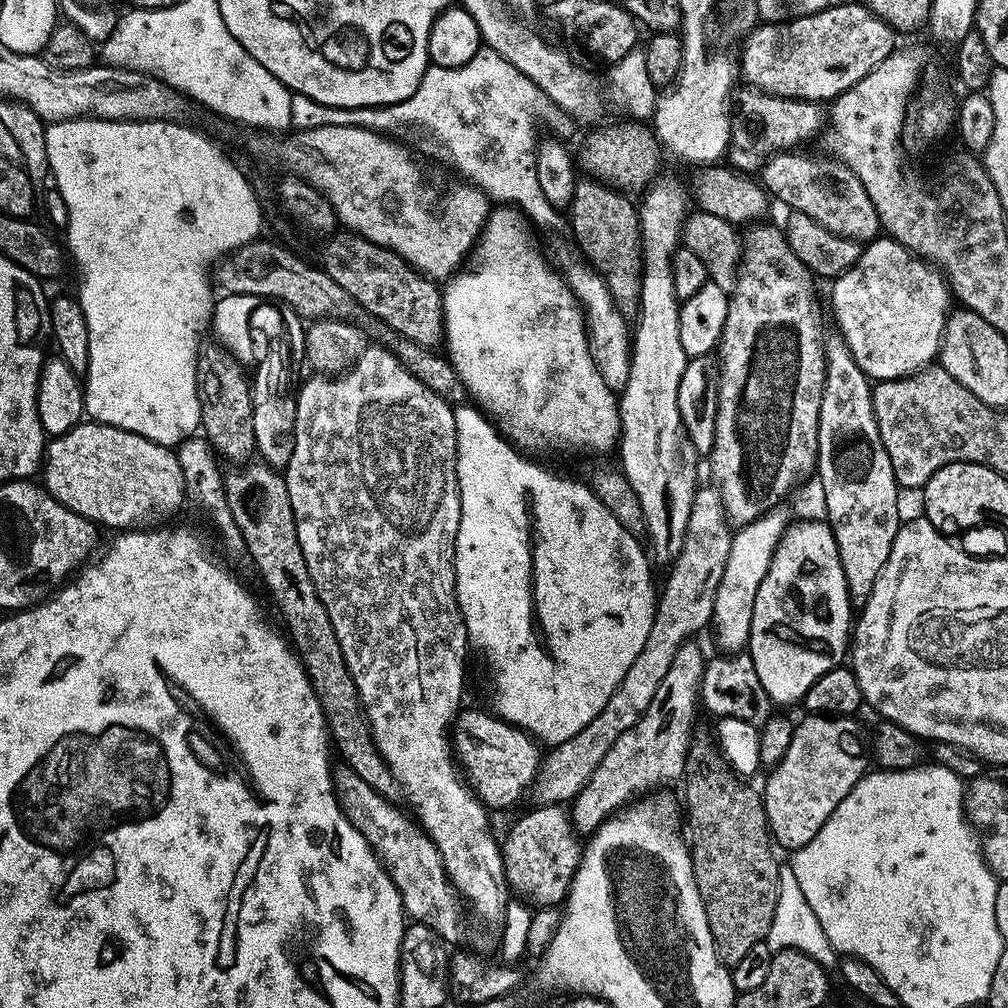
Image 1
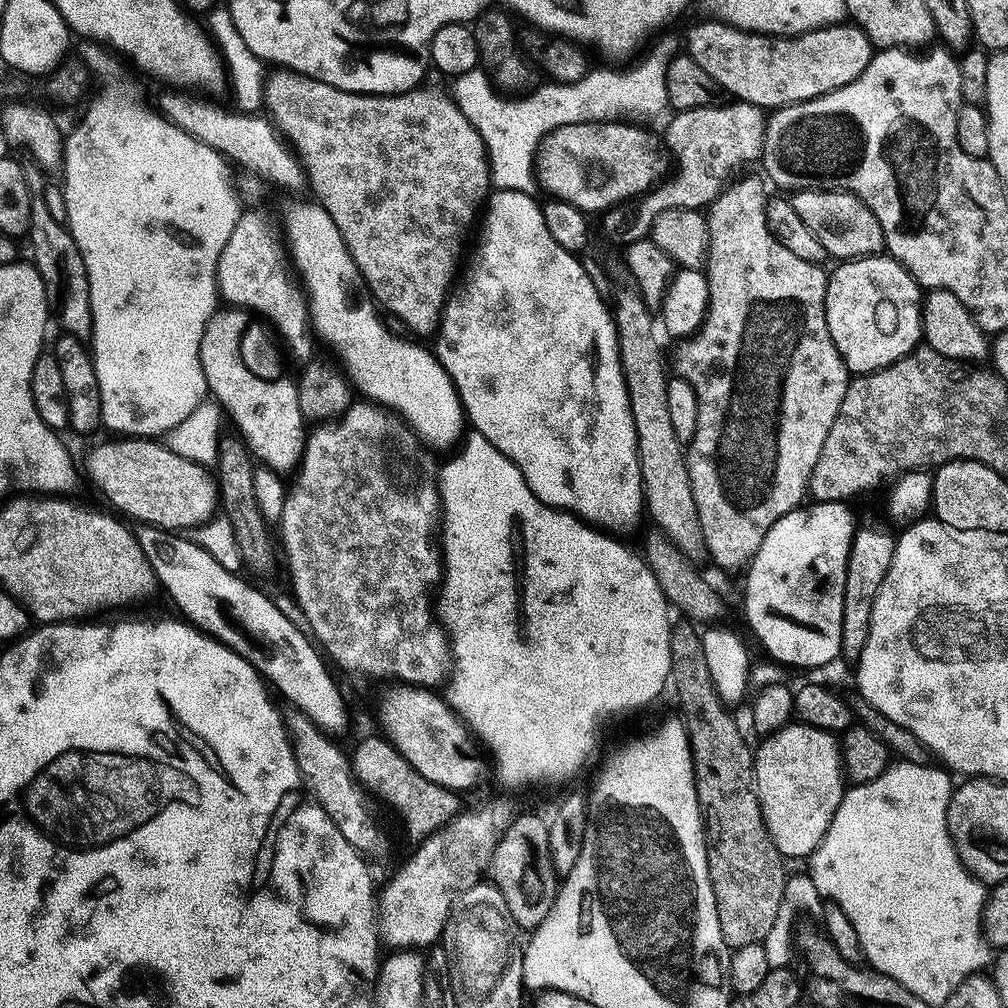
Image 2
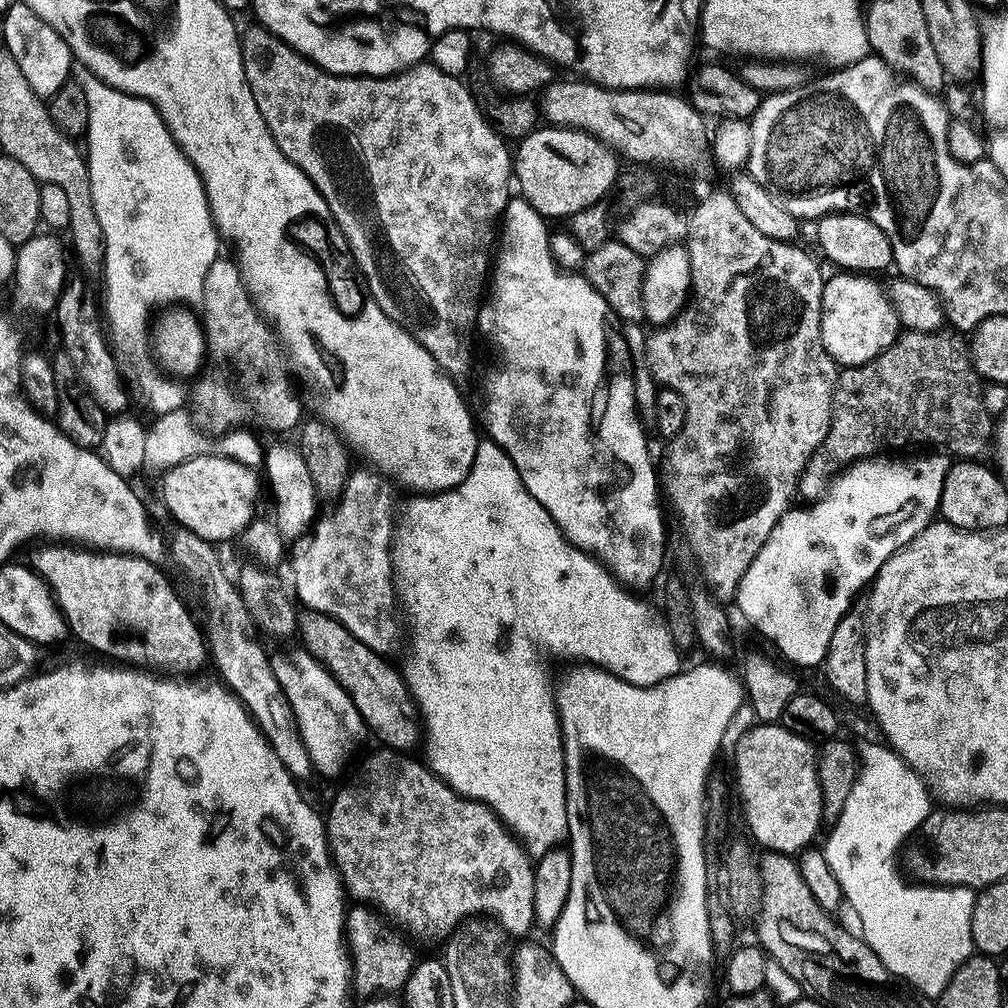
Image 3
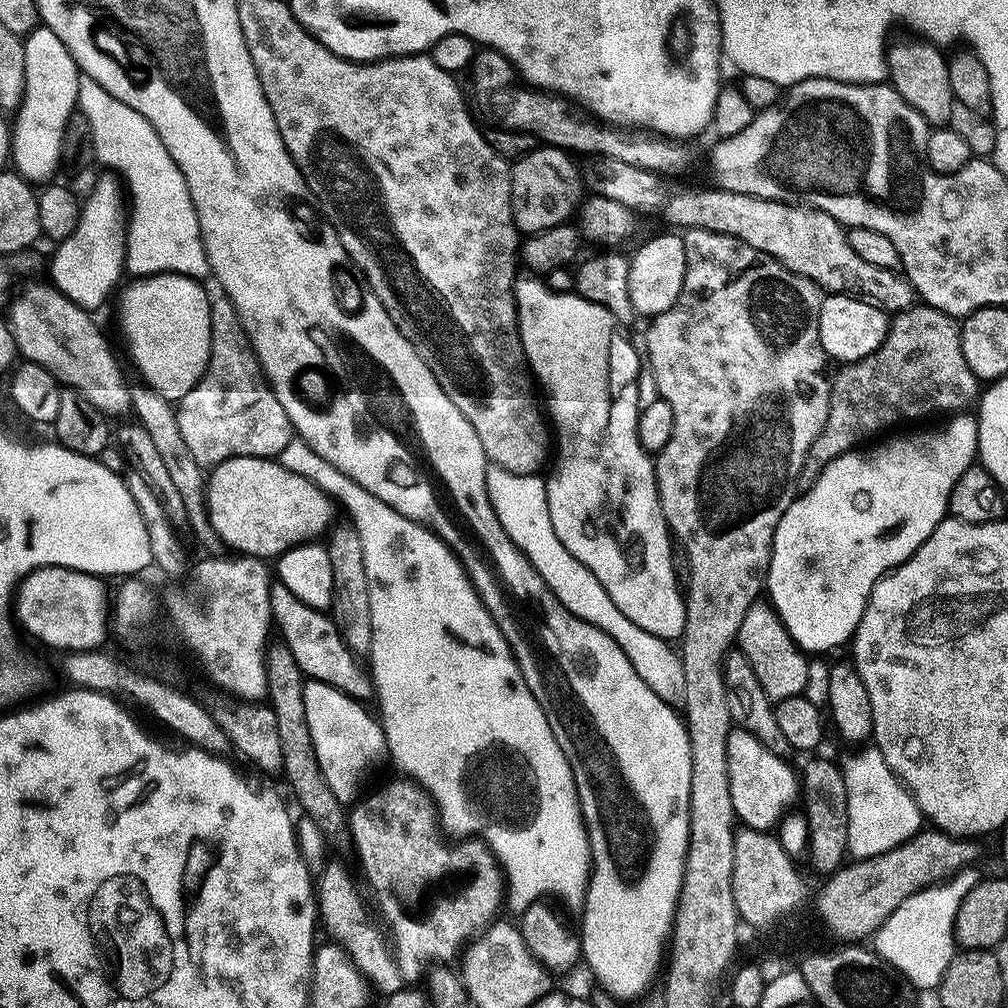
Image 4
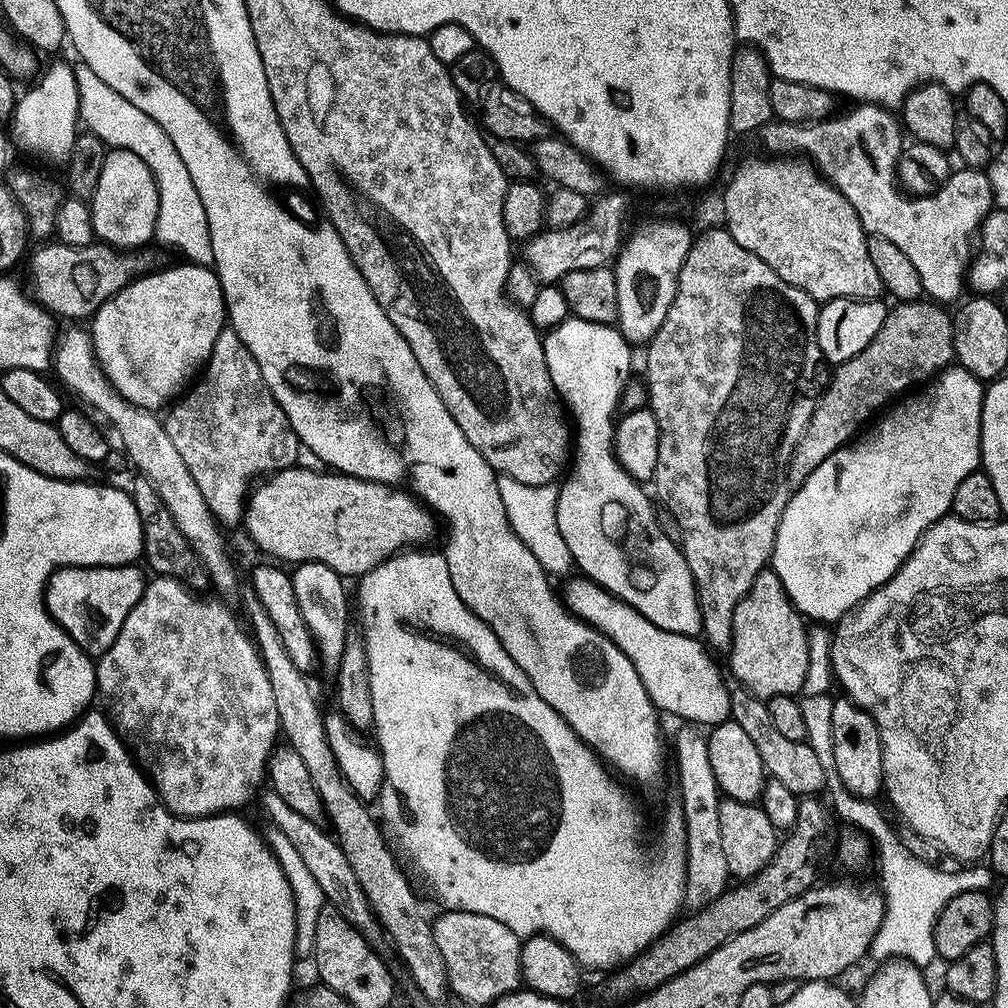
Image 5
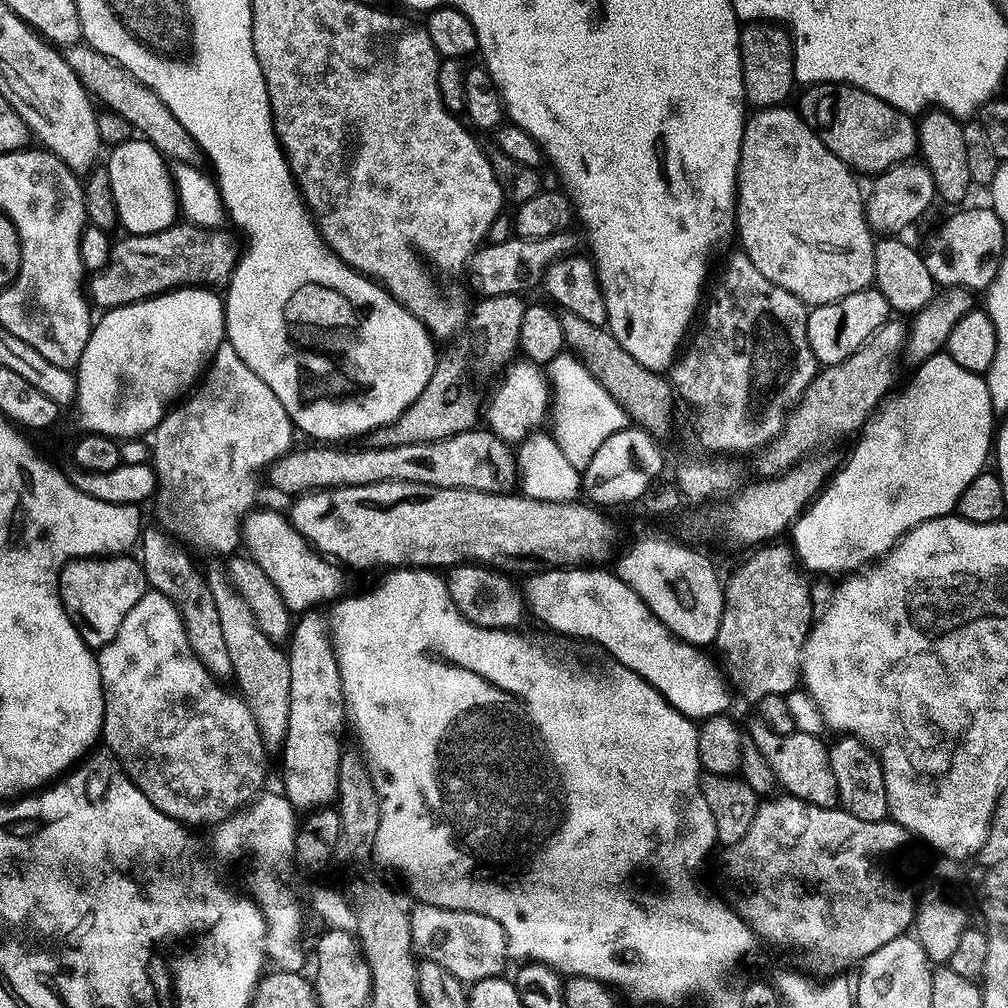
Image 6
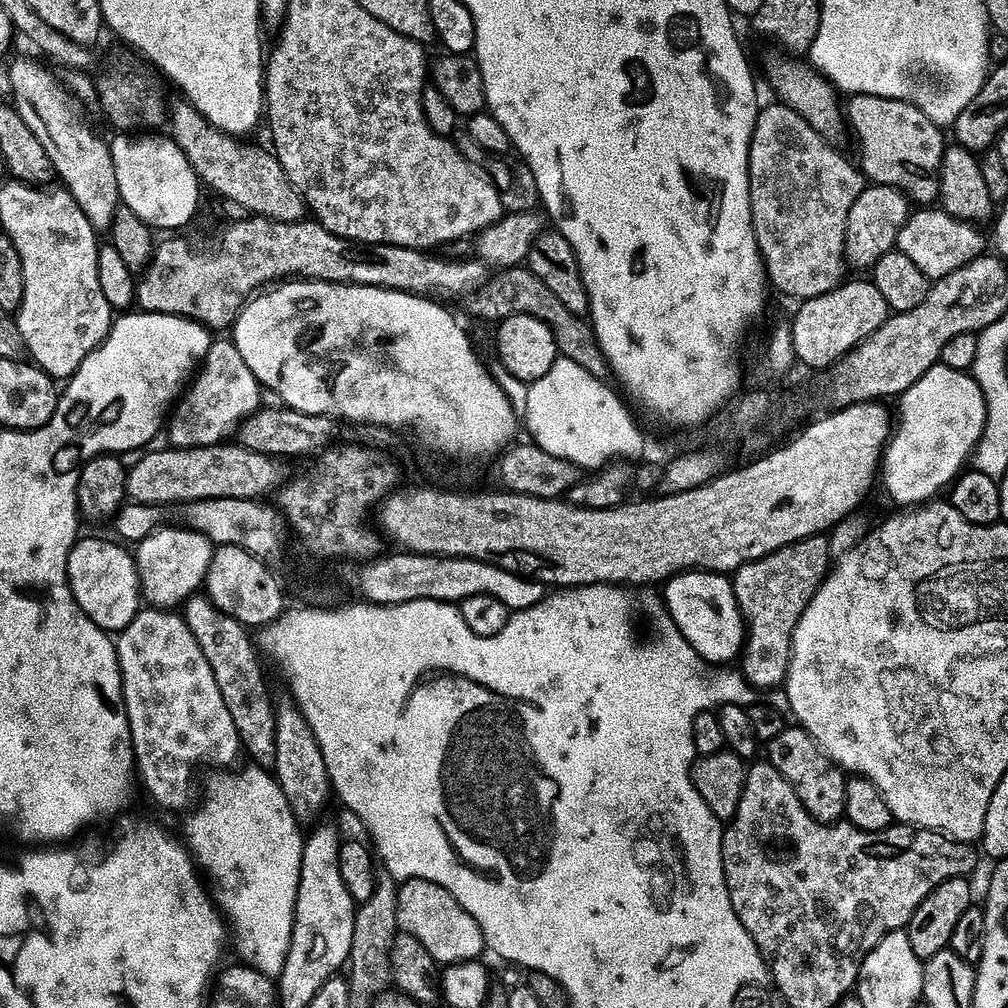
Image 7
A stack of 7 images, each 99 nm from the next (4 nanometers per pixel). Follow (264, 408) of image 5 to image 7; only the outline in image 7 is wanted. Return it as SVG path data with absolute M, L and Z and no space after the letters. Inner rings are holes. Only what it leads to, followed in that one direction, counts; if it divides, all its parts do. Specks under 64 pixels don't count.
M220 338L212 343L207 359L202 364L204 369L192 392L185 391L175 405L176 413L171 413L166 434L168 432L172 439L169 441L173 448L213 448L216 444L223 444L237 435L238 426L262 408L262 385L254 378L250 366L242 362L242 354L238 354L235 343L231 339L224 339L228 338ZM161 526L135 546L140 591L143 599L153 609L179 609L191 596L201 591L214 555L213 543L202 533L195 532L187 526L181 528Z

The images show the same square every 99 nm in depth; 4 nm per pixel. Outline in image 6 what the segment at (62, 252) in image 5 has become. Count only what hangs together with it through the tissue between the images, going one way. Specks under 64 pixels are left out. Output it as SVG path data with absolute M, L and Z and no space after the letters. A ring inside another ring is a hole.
M177 222L148 236L128 234L123 238L113 243L108 265L91 277L90 300L97 309L128 307L180 288L220 290L232 279L238 263L236 244L228 230L211 232L194 224Z

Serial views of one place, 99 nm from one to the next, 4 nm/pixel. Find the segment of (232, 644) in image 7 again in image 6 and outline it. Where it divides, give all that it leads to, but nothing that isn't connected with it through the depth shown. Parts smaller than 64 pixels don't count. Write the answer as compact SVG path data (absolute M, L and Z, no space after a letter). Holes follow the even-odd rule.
M148 528L142 536L140 560L144 566L144 576L153 591L168 597L181 612L190 644L202 664L218 681L226 682L234 674L233 658L226 644L221 614L214 594L210 591L207 577L176 544L178 542L165 529L162 530Z

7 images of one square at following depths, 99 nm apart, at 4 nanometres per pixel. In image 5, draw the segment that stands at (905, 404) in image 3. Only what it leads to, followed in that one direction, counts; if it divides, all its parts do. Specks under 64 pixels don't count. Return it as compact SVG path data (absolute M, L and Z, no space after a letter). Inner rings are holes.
M935 302L924 303L897 303L896 308L893 307L889 311L882 330L878 330L878 338L874 338L874 342L870 342L870 346L866 346L866 350L862 350L862 354L858 354L852 360L847 360L845 364L839 365L833 371L836 373L833 374L828 389L825 392L823 389L816 406L814 418L806 430L802 442L796 447L796 456L789 467L788 482L793 489L801 488L810 478L810 474L814 474L814 470L818 470L818 466L822 466L822 462L826 462L826 458L830 458L838 450L842 450L853 443L861 435L862 429L860 427L875 412L881 411L880 413L883 413L896 400L894 399L895 396L900 396L903 392L906 392L905 394L911 393L910 390L915 384L920 384L923 380L932 382L936 380L940 373L953 367L956 360L954 330L952 329L953 317L951 315L947 316L944 313L947 311Z

